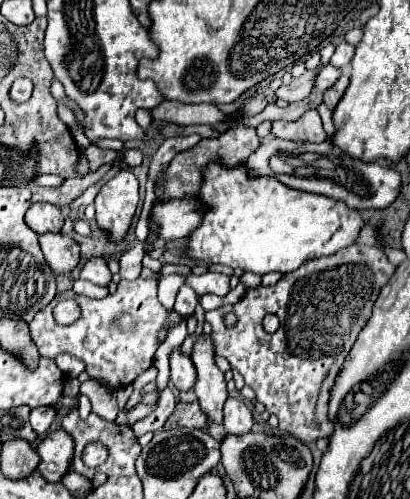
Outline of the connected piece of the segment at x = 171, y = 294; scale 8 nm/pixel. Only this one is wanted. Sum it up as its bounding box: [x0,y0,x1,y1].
[157,275,184,310]

